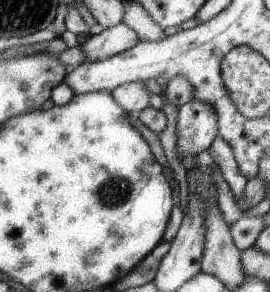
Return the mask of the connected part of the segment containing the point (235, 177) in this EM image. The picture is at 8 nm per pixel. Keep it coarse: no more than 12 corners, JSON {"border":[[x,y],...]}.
{"border":[[217,135],[207,151],[234,199],[243,198],[247,179],[231,147]]}

